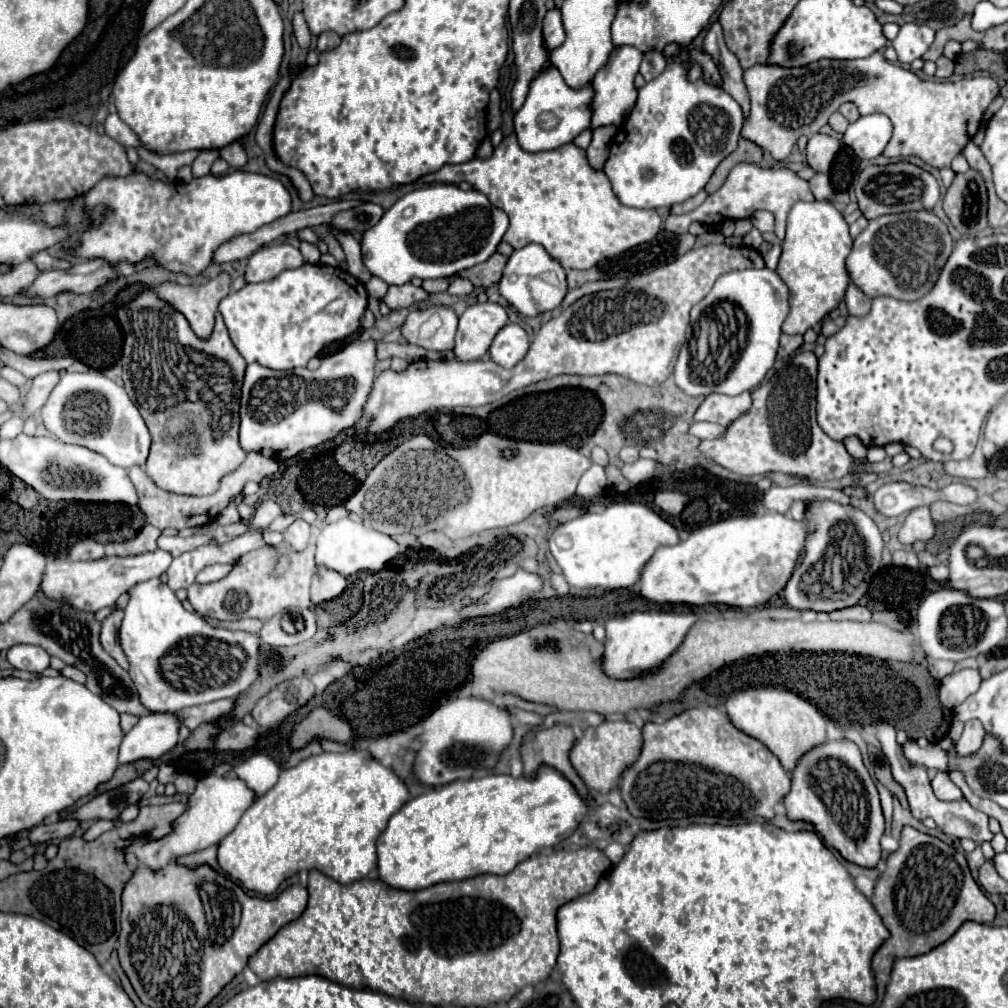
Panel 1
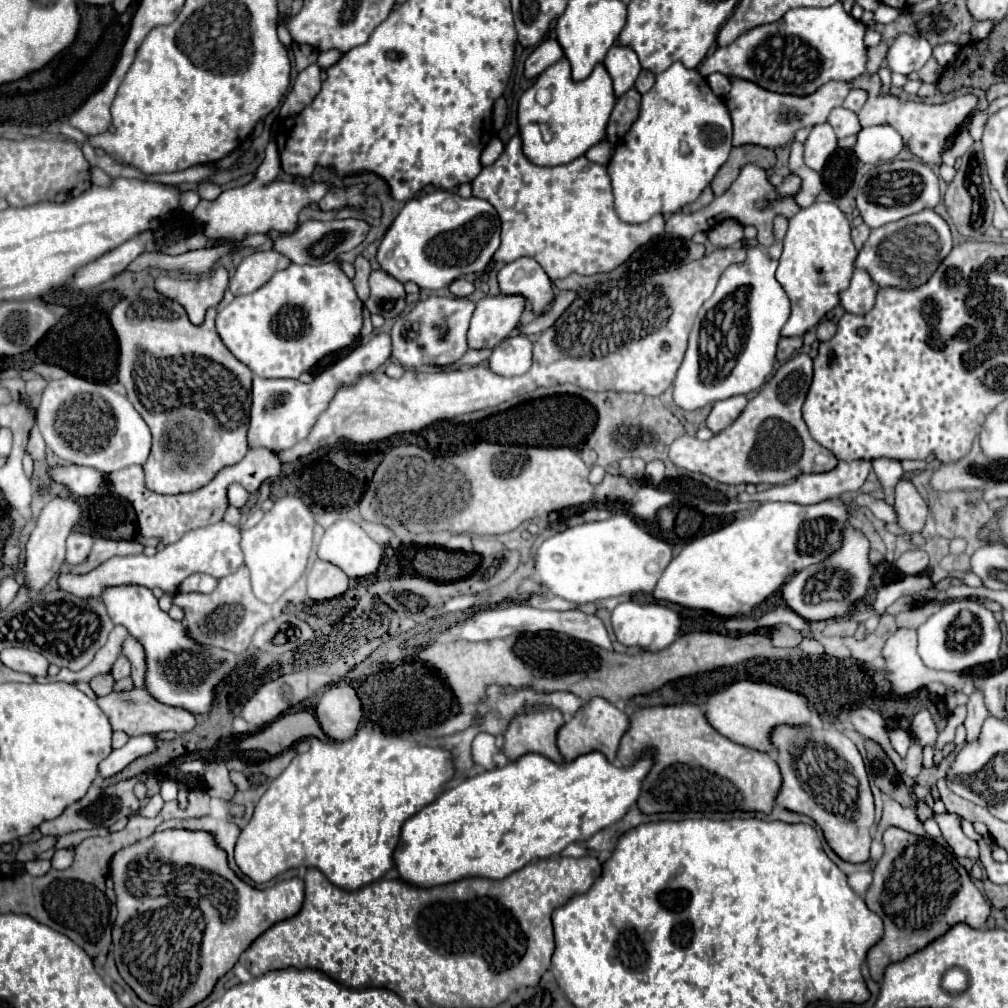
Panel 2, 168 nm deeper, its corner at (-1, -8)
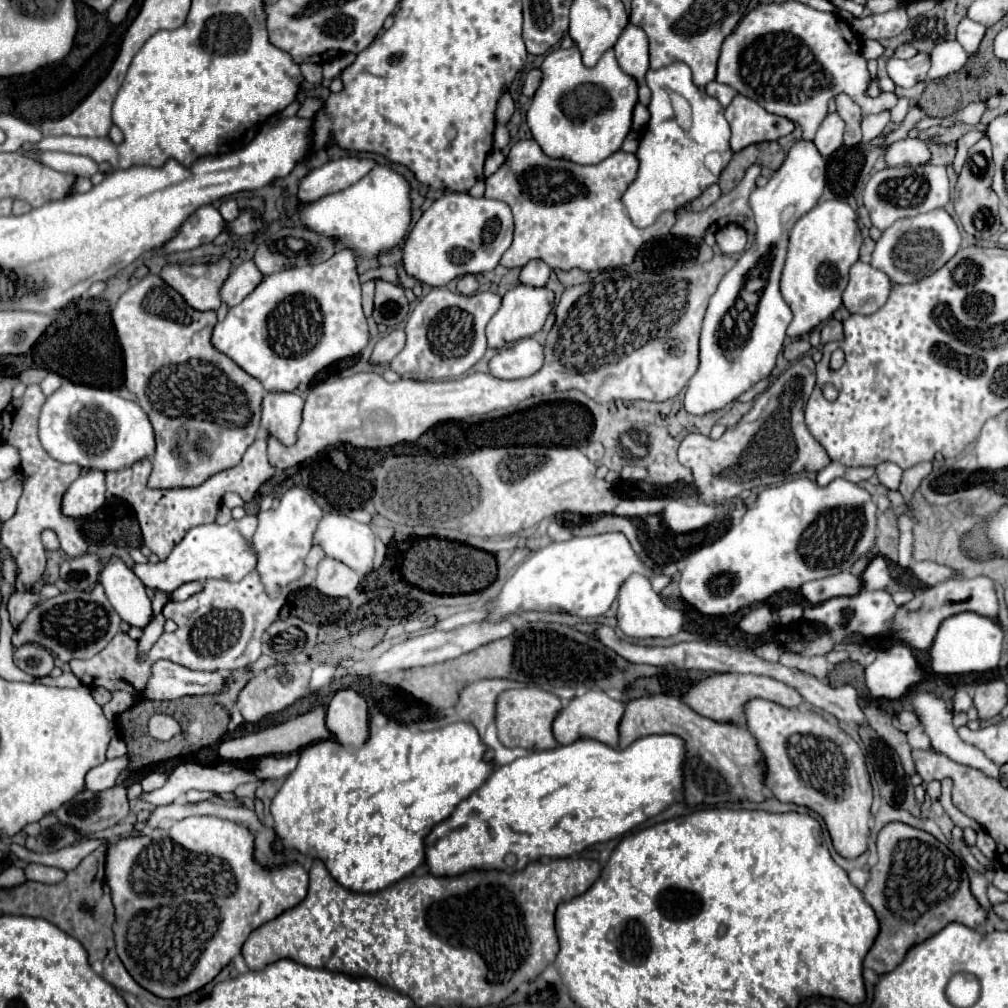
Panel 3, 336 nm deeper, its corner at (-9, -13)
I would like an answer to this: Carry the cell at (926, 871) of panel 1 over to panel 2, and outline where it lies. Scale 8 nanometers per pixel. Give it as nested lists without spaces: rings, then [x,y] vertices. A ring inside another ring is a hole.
[[[891,826],[883,832],[883,848],[883,856],[873,868],[873,882],[865,894],[865,904],[885,926],[883,938],[867,952],[867,968],[875,982],[881,982],[891,962],[899,962],[925,948],[959,922],[981,928],[991,912],[991,906],[971,882],[967,870],[947,848],[931,838]]]

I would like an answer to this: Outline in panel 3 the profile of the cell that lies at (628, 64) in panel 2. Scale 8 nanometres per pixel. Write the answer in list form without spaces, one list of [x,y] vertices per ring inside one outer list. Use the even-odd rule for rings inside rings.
[[[627,25],[621,37],[615,43],[615,57],[619,67],[631,75],[637,83],[643,83],[645,73],[649,69],[649,51],[647,51],[647,35],[643,29],[635,25]]]

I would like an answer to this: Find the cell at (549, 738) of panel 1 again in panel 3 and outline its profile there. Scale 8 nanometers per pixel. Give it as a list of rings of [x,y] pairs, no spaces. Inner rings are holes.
[[[525,687],[525,689],[511,689],[499,695],[497,701],[497,733],[499,741],[513,749],[521,747],[527,751],[543,751],[543,749],[555,749],[557,741],[551,733],[551,725],[555,717],[559,715],[559,709],[563,709],[563,703],[553,693],[547,693],[539,687]]]

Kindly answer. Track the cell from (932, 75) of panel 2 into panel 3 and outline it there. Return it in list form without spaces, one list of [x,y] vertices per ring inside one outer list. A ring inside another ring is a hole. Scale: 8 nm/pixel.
[[[921,81],[919,85],[915,85],[915,87],[911,87],[911,89],[903,89],[903,87],[897,87],[897,95],[905,95],[905,97],[909,97],[909,99],[919,99],[921,97],[921,93],[925,91],[925,87],[927,87],[927,83],[929,81]]]

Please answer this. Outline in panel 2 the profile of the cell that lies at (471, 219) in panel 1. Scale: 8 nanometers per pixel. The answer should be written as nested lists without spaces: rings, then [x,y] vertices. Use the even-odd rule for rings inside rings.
[[[435,190],[423,198],[411,198],[387,230],[377,260],[399,282],[415,282],[419,288],[439,290],[457,278],[485,270],[499,248],[501,222],[497,210],[483,198],[461,198],[449,190]]]

